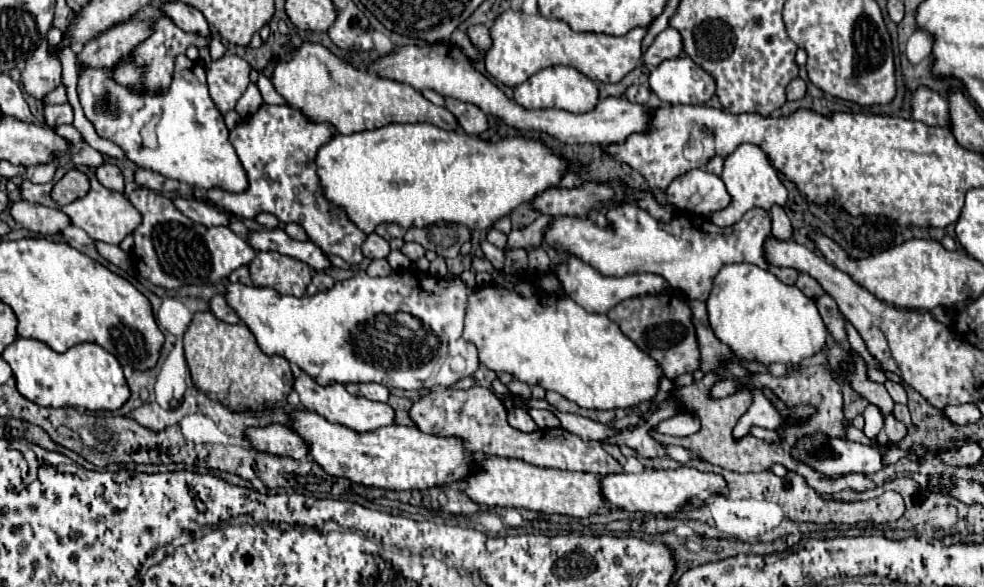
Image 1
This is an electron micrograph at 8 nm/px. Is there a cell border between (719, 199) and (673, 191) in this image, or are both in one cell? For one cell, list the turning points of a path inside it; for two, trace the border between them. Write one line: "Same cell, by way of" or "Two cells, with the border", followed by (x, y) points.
Same cell, by way of (716, 184), (702, 180)

